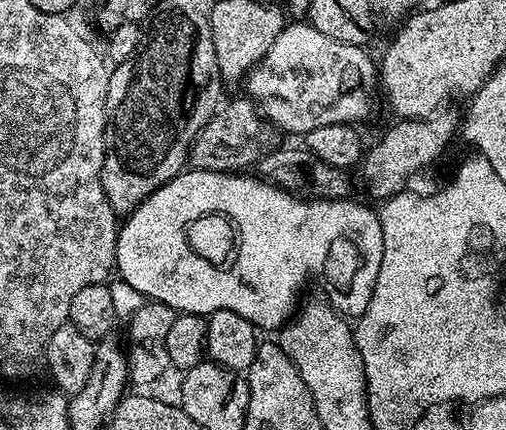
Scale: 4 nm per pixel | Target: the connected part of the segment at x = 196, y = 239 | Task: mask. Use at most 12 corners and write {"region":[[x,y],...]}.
{"region":[[187,168],[118,227],[175,312],[285,327],[310,274],[350,320],[384,232],[350,198]]}

